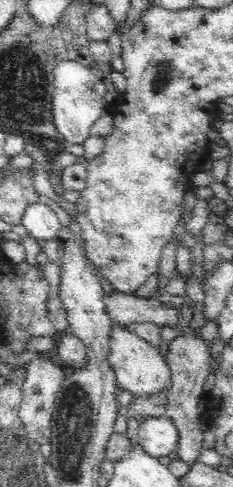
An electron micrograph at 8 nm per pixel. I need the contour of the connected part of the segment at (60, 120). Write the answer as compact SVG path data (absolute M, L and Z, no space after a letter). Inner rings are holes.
M62 59L54 66L53 78L55 88L51 102L52 124L60 133L61 141L83 144L89 137L90 126L105 113L103 112L105 110L102 103L103 96L94 89L98 80L88 66L70 59Z

